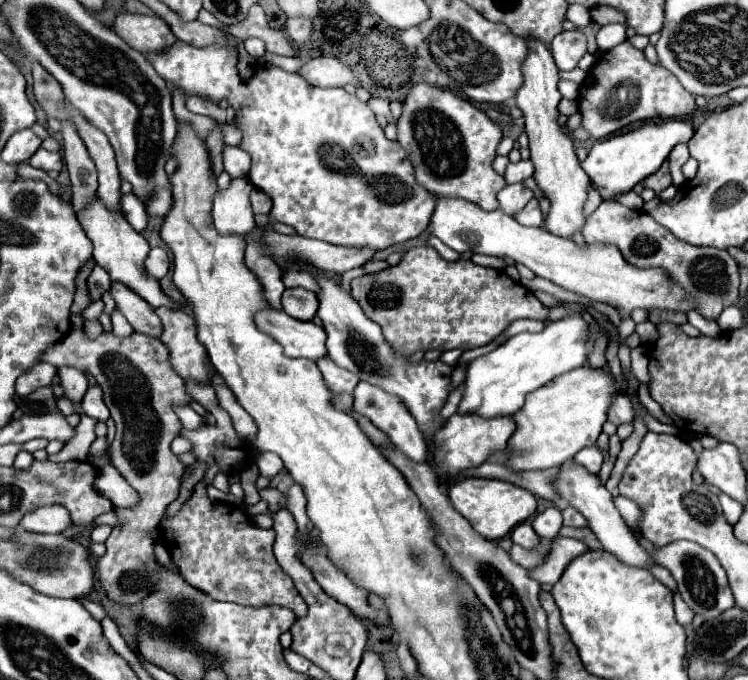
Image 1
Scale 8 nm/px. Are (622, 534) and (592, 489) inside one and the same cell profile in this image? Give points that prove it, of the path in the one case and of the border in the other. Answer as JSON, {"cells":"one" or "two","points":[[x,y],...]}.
{"cells":"one","points":[[596,512]]}

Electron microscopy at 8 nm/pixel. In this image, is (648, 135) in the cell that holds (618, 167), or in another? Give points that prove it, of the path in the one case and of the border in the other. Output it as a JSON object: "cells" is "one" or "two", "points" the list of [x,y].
{"cells":"one","points":[[634,150]]}

